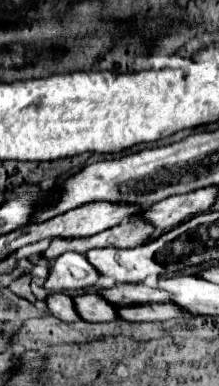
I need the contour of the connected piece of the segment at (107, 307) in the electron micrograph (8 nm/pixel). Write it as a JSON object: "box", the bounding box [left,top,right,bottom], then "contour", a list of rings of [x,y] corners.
{"box":[74,294,116,322],"contour":[[[96,294],[74,296],[74,310],[78,310],[78,318],[84,322],[108,322],[116,320],[116,308]]]}

